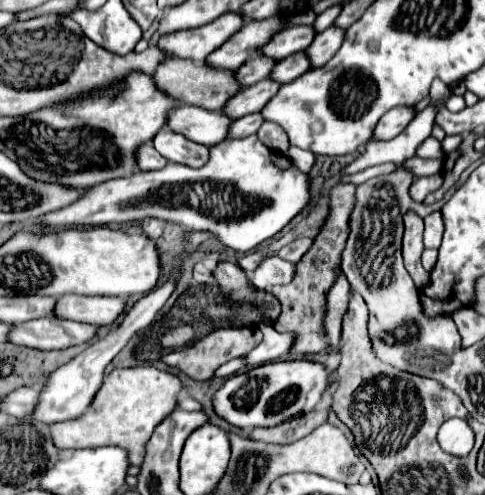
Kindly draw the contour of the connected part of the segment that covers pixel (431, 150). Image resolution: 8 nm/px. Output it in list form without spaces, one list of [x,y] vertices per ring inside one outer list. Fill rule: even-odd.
[[[428,136],[428,140],[424,140],[420,144],[416,156],[420,156],[420,158],[438,158],[438,160],[444,158],[444,154],[440,152],[440,142],[434,136]]]

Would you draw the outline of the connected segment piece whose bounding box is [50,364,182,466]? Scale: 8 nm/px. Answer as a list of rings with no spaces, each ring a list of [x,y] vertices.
[[[148,366],[112,370],[104,376],[100,390],[96,392],[88,410],[74,420],[56,422],[50,426],[52,444],[56,448],[98,448],[98,446],[120,446],[128,452],[130,466],[140,466],[144,460],[144,446],[152,436],[152,430],[176,408],[176,394],[182,384],[170,372],[162,372]]]

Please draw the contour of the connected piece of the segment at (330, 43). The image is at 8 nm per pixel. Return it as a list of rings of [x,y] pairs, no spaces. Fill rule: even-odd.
[[[334,26],[316,34],[316,40],[312,40],[312,44],[304,50],[304,54],[310,60],[310,68],[324,66],[340,48],[342,38],[344,38],[344,30],[338,30]]]

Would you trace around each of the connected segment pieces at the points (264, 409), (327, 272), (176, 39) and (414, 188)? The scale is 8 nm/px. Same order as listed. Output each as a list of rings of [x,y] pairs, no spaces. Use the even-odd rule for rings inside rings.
[[[290,360],[290,362],[270,362],[258,368],[250,368],[244,374],[234,374],[226,378],[224,386],[214,394],[212,404],[214,412],[228,424],[252,430],[258,426],[278,426],[294,416],[310,412],[322,396],[322,390],[328,388],[328,370],[322,364],[308,360]]]
[[[336,184],[328,194],[328,198],[330,198],[328,218],[326,218],[324,226],[320,228],[318,236],[314,238],[314,242],[310,238],[298,238],[278,252],[278,256],[282,260],[288,260],[288,262],[300,260],[296,264],[296,276],[292,278],[292,282],[288,282],[284,286],[276,286],[276,298],[282,304],[282,312],[276,320],[276,330],[296,334],[290,354],[314,354],[314,352],[324,352],[324,350],[334,352],[340,344],[340,324],[342,324],[344,310],[348,308],[350,284],[342,270],[336,276],[336,268],[340,266],[340,254],[344,250],[348,230],[350,230],[348,216],[354,206],[354,190],[356,190],[356,186],[352,186],[352,184]],[[324,294],[326,294],[326,310],[324,310]],[[322,322],[324,322],[324,326],[322,326]],[[326,340],[328,340],[328,344],[326,344]]]
[[[224,14],[218,20],[204,24],[200,28],[188,28],[184,32],[172,32],[160,36],[158,48],[172,58],[188,58],[202,64],[210,52],[214,52],[224,40],[236,34],[244,20],[240,14]]]
[[[434,174],[434,176],[428,176],[428,178],[416,178],[410,186],[410,196],[412,200],[416,202],[424,202],[426,194],[434,192],[436,188],[440,188],[442,184],[442,176],[440,174]]]

